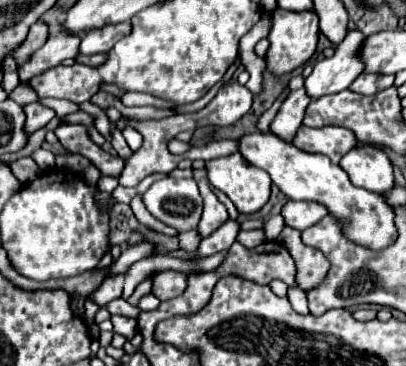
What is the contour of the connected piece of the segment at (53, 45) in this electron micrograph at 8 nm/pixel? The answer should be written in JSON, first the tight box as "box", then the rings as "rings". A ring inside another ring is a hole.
{"box":[18,31,82,83],"rings":[[[58,31],[48,37],[48,41],[32,53],[30,61],[18,65],[20,83],[28,83],[32,77],[46,73],[52,67],[58,67],[66,59],[74,59],[78,55],[78,45],[82,37],[66,37],[66,33]]]}

